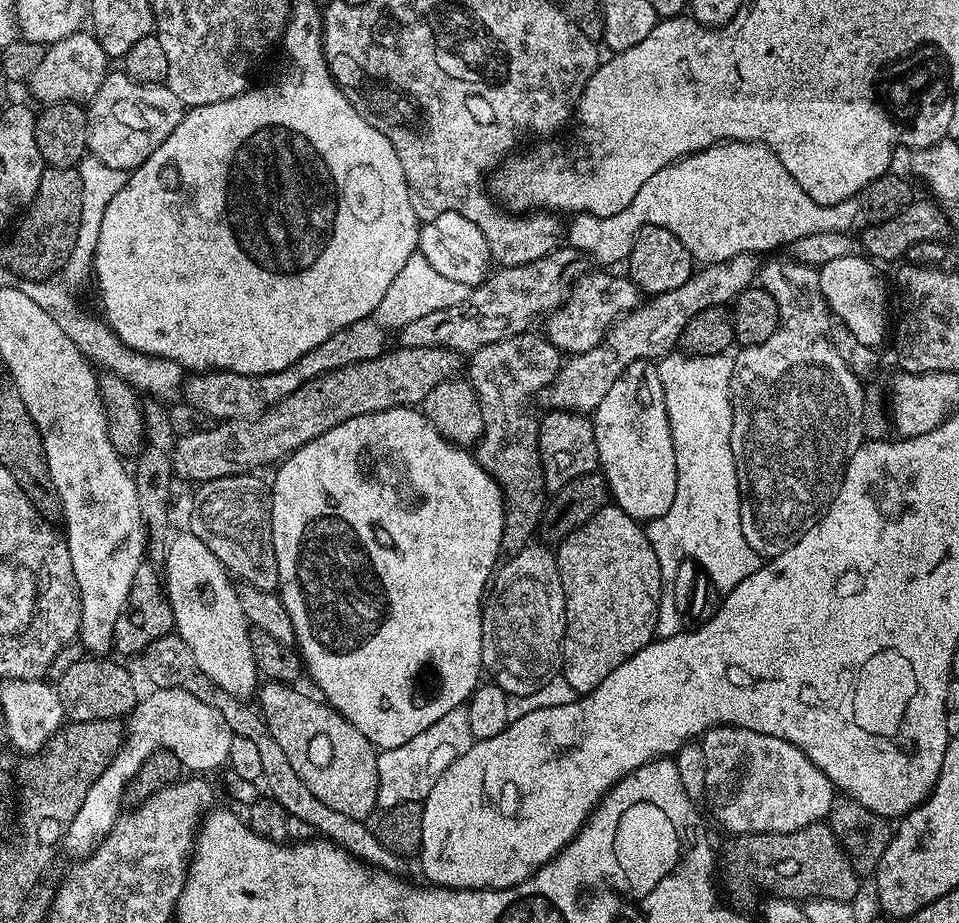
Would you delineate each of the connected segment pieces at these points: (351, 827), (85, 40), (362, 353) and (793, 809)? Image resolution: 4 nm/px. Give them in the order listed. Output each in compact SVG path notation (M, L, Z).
M169 634L150 642L146 650L142 653L144 660L144 672L148 675L148 680L156 688L181 688L190 694L197 696L202 702L214 706L222 718L226 718L226 726L230 726L233 736L250 738L254 742L262 758L262 784L268 787L267 795L276 800L287 810L289 817L293 821L301 820L304 824L309 824L313 828L313 833L319 834L325 840L332 840L335 844L352 853L353 856L361 859L366 864L371 864L373 868L383 868L386 872L396 872L399 864L402 864L401 857L396 856L390 850L381 846L380 841L376 839L376 833L365 821L355 820L346 814L338 814L338 810L330 810L310 790L306 790L306 782L294 774L294 766L286 758L282 746L274 742L274 734L266 726L264 717L251 703L235 700L226 690L211 684L205 677L201 676L198 666L194 662L194 654L182 642L182 638L175 634Z
M81 30L70 34L70 38L62 38L62 42L47 45L45 58L26 81L26 87L41 101L41 105L79 104L94 98L98 94L98 86L107 78L110 71L110 58L98 46L91 31Z
M375 319L359 320L326 338L314 350L302 354L298 362L286 366L286 370L278 370L274 374L261 376L247 376L233 372L201 372L187 377L183 385L182 396L187 403L192 404L202 414L206 414L209 421L223 422L225 420L248 420L258 416L261 412L270 410L282 398L290 398L298 386L306 386L319 376L327 376L342 366L350 366L358 362L366 362L370 358L383 356L386 351L384 345L385 329L376 323Z
M717 724L715 728L710 728L704 733L702 743L704 753L708 759L706 786L704 787L706 805L708 804L709 810L716 815L717 822L722 827L729 828L732 834L743 834L746 832L793 832L794 830L802 830L802 826L821 823L828 813L831 812L834 789L830 778L826 778L826 774L822 774L822 770L818 770L818 766L814 766L814 762L810 762L810 758L806 758L806 754L802 754L802 750L798 750L790 742L786 742L782 738L774 738L770 734L758 734L754 730L735 728L733 724Z

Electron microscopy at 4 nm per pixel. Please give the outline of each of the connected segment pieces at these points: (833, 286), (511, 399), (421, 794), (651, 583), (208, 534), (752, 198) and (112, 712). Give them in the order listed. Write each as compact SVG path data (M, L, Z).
M859 255L834 258L834 262L821 264L818 271L829 313L840 318L859 342L879 349L884 335L890 332L890 296L884 293L884 284L875 267L871 259Z
M536 330L519 332L510 338L490 342L471 353L466 360L466 372L468 368L466 379L478 394L484 423L484 433L475 445L474 455L476 461L499 482L500 489L504 491L504 525L500 535L500 551L505 557L517 556L526 545L533 543L540 527L540 520L544 517L546 489L540 447L538 446L540 426L537 417L535 415L532 417L528 403L531 402L535 392L543 393L548 385L554 382L561 367L562 354L548 341L547 336Z
M461 706L450 710L450 714L442 714L434 726L422 730L410 742L397 748L383 749L376 757L378 766L378 798L377 805L381 809L393 808L402 802L422 802L434 790L434 782L446 774L450 762L462 758L466 750L474 743L470 730L470 718L467 707Z
M609 506L598 510L555 549L562 590L566 598L566 626L562 645L562 675L577 694L593 692L626 658L638 654L656 636L660 605L660 567L658 554L650 542L645 525L623 510Z
M259 475L227 476L217 480L205 480L199 485L196 497L192 500L192 524L190 531L206 546L210 546L213 554L237 581L249 588L260 588L263 592L279 589L278 562L272 545L272 498L267 483L259 480Z
M717 142L712 148L695 152L692 156L681 156L673 160L658 174L650 174L646 182L634 194L630 206L613 216L591 216L588 212L579 213L575 218L569 219L566 224L566 240L571 247L577 248L589 261L600 266L612 266L627 261L630 250L636 241L636 233L641 228L658 226L670 230L686 246L693 261L701 265L726 262L738 254L761 254L776 248L779 244L795 245L800 232L797 222L791 220L788 209L788 193L792 187L787 181L780 164L772 159L766 151L761 151L754 144L738 144L735 142Z
M79 658L65 672L59 673L58 691L62 698L64 715L69 721L115 720L127 717L136 707L136 684L132 676L120 664L108 658Z

